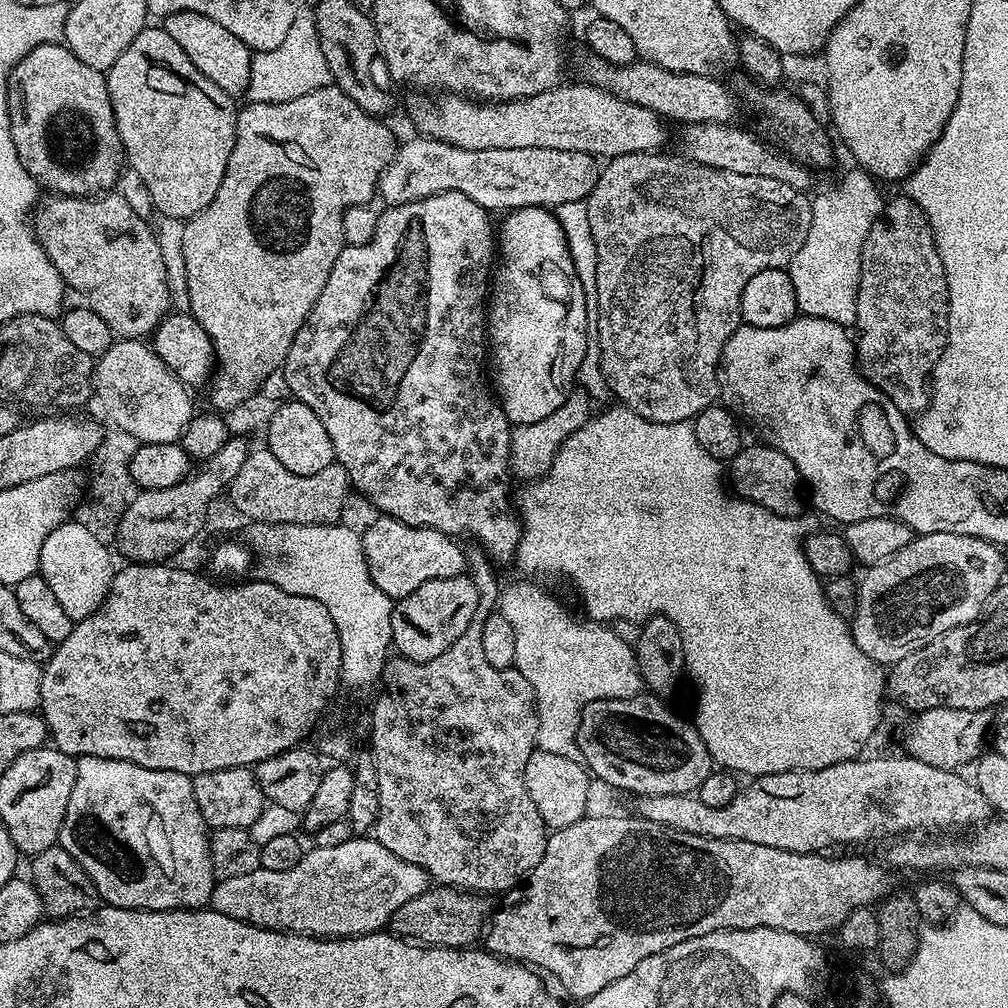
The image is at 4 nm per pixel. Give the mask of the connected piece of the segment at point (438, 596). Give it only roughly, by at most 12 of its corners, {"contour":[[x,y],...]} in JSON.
{"contour":[[468,574],[395,601],[392,648],[417,664],[462,638],[477,605]]}

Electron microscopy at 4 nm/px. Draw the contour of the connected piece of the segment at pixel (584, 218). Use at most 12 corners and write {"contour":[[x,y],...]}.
{"contour":[[587,203],[556,217],[582,282],[588,341],[576,375],[592,402],[609,399],[600,365],[598,258]]}

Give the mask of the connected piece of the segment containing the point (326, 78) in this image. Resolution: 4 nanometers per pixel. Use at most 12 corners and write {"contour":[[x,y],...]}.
{"contour":[[294,18],[274,50],[257,52],[253,104],[302,98],[332,84],[316,18]]}

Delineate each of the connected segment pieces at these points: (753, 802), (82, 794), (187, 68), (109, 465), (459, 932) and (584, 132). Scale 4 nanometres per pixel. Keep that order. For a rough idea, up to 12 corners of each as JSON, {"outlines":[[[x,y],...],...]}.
{"outlines":[[[913,756],[749,779],[730,806],[638,796],[642,820],[813,854],[989,815]],[[81,756],[58,844],[99,899],[200,910],[193,777]],[[163,27],[106,73],[124,159],[177,222],[218,194],[228,96]],[[105,429],[80,523],[102,545],[140,489],[130,459],[140,443]],[[432,886],[386,928],[433,948],[466,948],[490,919],[475,892]],[[579,83],[503,102],[414,105],[462,150],[655,152],[651,108]]]}

